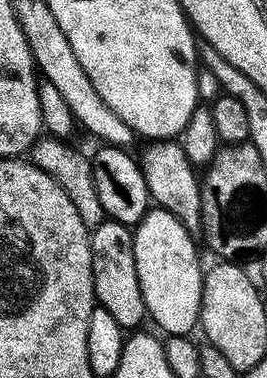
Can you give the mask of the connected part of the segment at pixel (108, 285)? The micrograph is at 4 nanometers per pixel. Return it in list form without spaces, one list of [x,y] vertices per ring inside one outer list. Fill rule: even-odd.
[[[106,220],[101,227],[91,230],[91,246],[93,247],[93,283],[98,308],[109,311],[117,323],[121,323],[124,331],[139,331],[143,324],[148,324],[147,304],[141,291],[141,275],[137,275],[137,255],[135,254],[135,229],[113,220]]]

